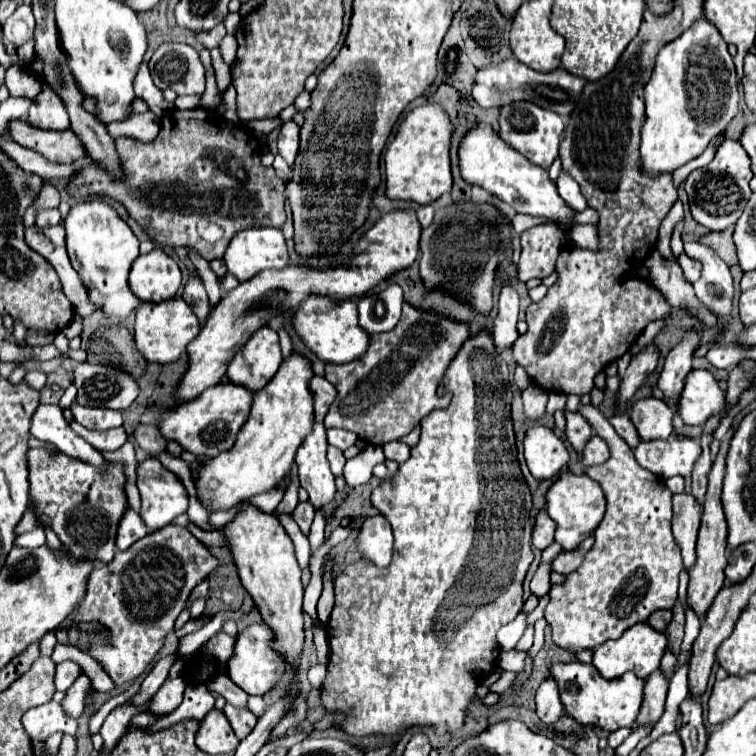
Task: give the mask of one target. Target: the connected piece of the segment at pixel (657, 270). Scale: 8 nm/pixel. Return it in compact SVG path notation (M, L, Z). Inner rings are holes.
M656 249L648 253L644 267L648 269L648 279L652 285L656 285L664 297L668 299L668 303L672 307L682 307L688 305L690 313L698 315L698 321L702 327L714 325L716 317L696 299L692 285L684 279L682 269L678 265L678 261L674 259L664 259Z

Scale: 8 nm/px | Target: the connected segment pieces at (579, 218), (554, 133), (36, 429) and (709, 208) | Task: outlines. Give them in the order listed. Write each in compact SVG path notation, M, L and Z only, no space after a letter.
M587 207L582 213L578 213L575 217L576 225L596 224L599 215L595 209Z
M528 101L512 103L508 107L502 107L500 111L500 137L518 153L522 153L530 163L542 169L548 169L558 157L562 131L564 131L564 123L554 111L546 111Z
M38 405L34 417L32 417L32 427L30 433L46 443L52 443L58 447L62 453L72 455L76 459L82 459L86 463L106 467L106 459L82 437L78 437L70 425L66 423L62 411L58 405Z
M724 139L724 143L718 147L714 161L704 169L692 171L688 175L688 179L684 181L692 219L712 231L724 231L726 227L734 225L736 219L740 219L740 215L750 199L750 193L752 193L748 187L750 179L752 179L750 159L748 159L744 147L738 141Z

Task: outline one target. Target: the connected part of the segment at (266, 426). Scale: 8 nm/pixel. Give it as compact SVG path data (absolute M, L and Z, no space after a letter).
M292 353L288 361L282 361L272 381L254 393L250 415L240 429L234 447L212 459L198 459L190 465L196 497L210 513L228 511L258 493L274 489L290 471L296 451L304 437L312 431L314 423L312 393L308 389L312 375L308 359Z

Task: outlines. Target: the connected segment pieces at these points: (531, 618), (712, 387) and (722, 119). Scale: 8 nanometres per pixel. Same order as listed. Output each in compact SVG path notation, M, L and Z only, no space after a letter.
M546 594L542 597L542 599L539 600L539 604L534 609L534 611L531 612L531 614L528 615L527 618L527 624L533 625L537 620L544 617L544 611L546 609L546 603L549 603L549 595Z
M694 369L684 379L676 413L686 425L704 425L708 417L722 411L724 391L710 371Z
M698 19L676 41L660 49L644 97L646 121L642 125L640 167L648 177L674 173L702 155L710 139L728 127L738 113L740 97L728 45L712 23Z

